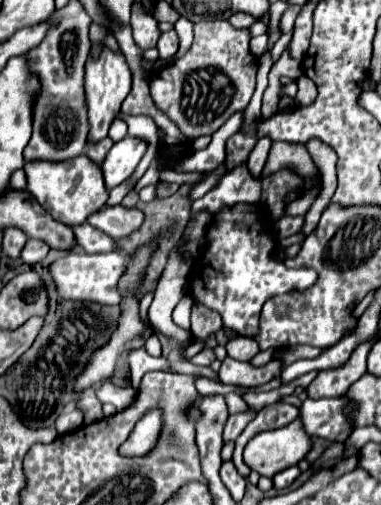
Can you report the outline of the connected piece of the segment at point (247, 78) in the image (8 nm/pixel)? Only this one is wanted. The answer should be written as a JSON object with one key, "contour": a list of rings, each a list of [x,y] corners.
{"contour":[[[207,20],[195,24],[195,38],[191,48],[175,62],[159,68],[149,86],[151,98],[187,136],[199,138],[215,134],[233,112],[247,108],[255,92],[257,56],[249,48],[251,32],[237,30],[229,20]]]}

